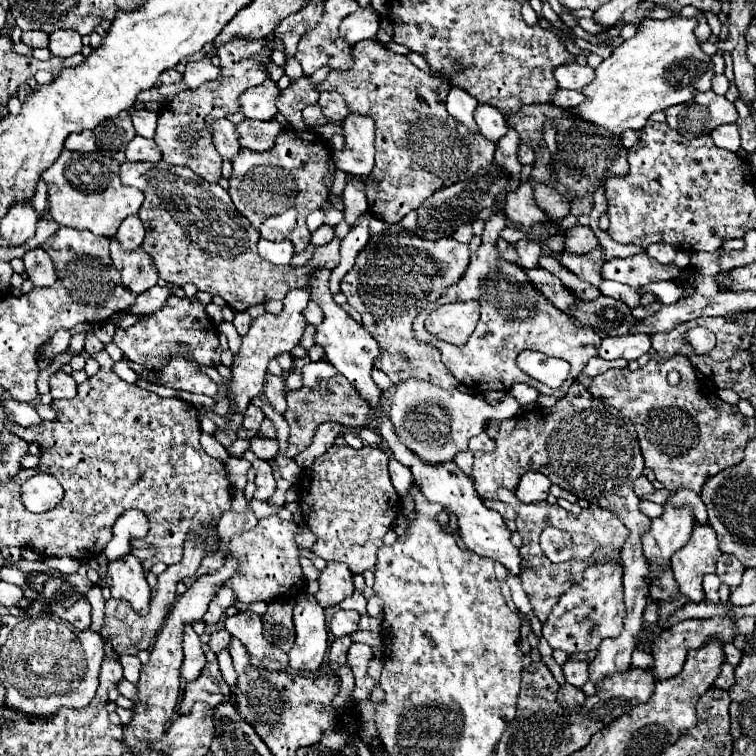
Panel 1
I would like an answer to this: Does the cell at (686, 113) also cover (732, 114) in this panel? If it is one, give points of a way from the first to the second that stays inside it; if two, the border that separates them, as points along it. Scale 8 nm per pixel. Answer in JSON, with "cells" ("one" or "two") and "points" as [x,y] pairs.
{"cells":"one","points":[[704,117]]}

